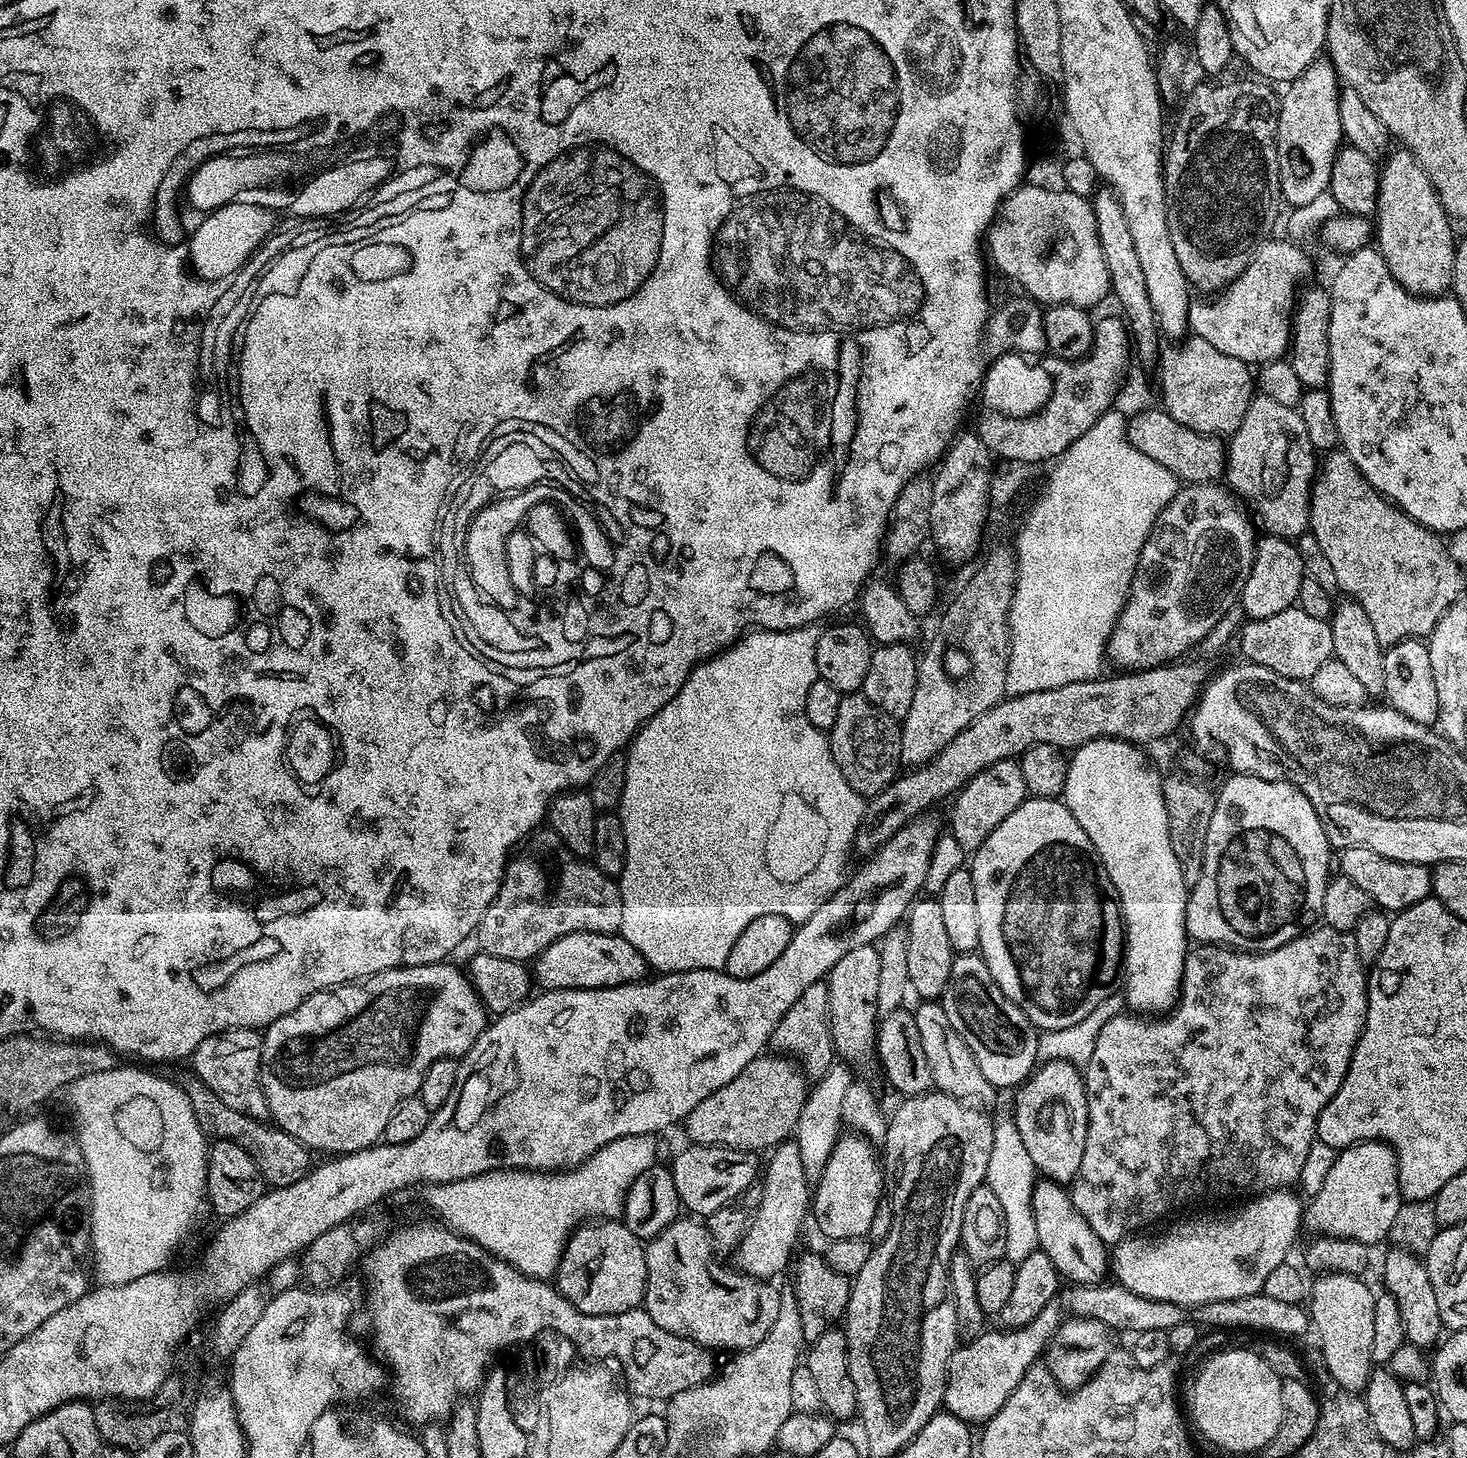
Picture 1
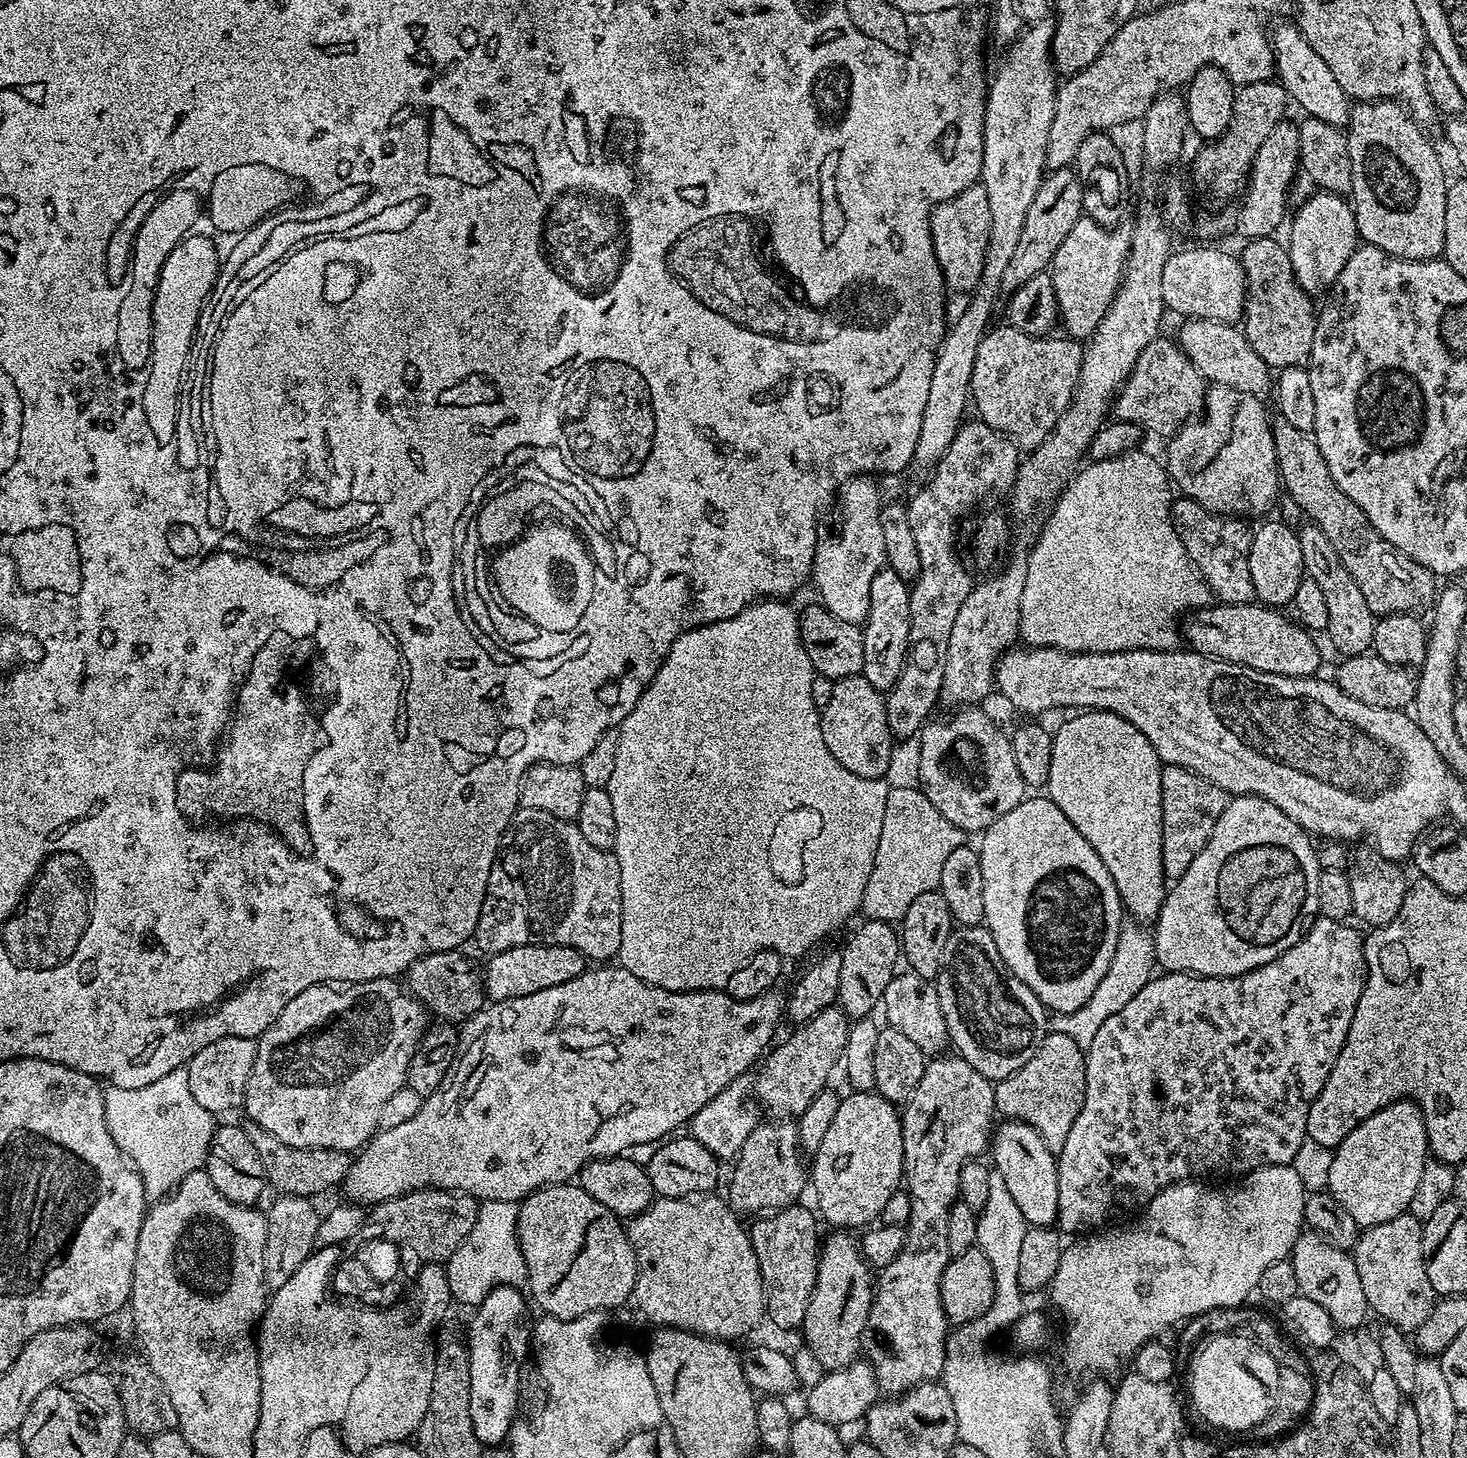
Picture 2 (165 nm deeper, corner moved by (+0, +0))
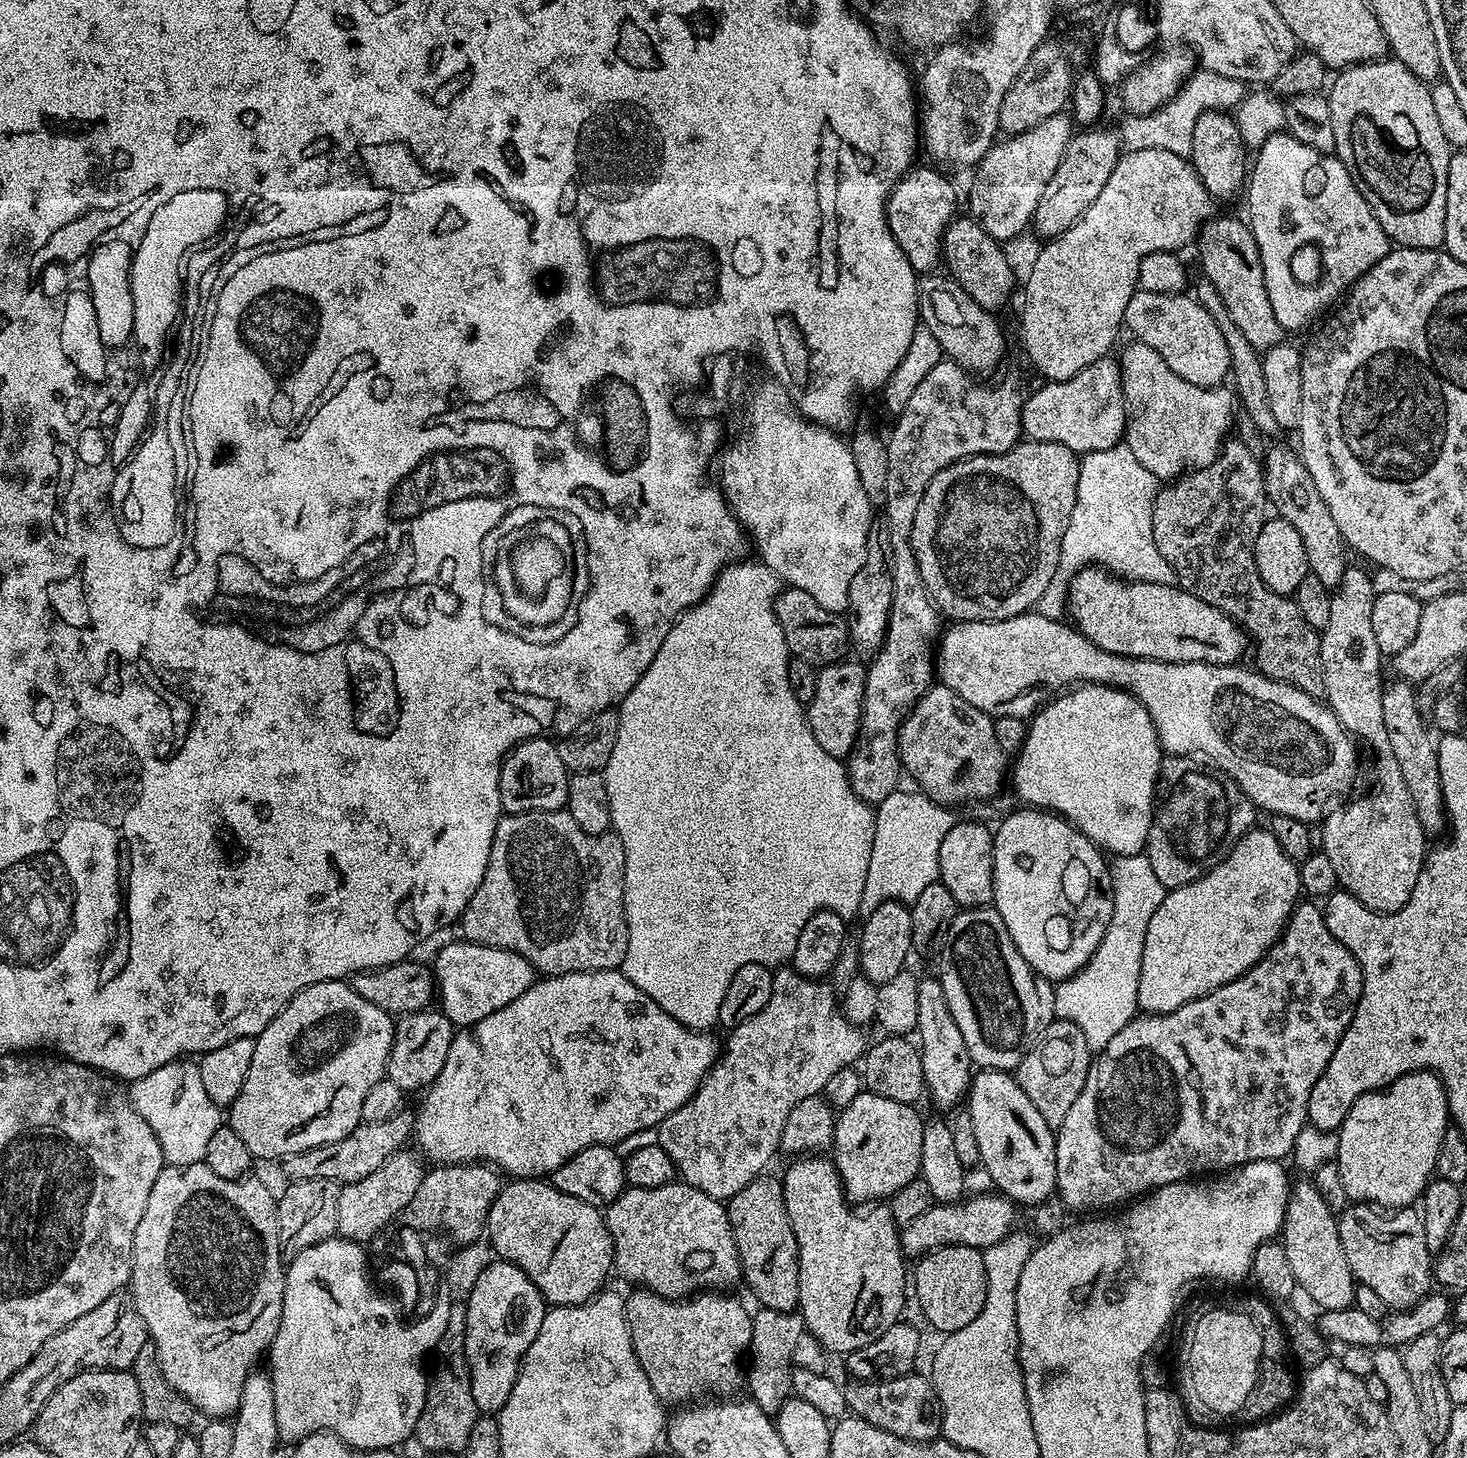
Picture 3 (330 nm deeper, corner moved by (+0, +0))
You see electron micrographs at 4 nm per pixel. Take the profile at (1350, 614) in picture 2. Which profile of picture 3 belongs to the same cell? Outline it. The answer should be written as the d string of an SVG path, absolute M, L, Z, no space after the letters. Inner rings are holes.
M1284 444L1274 445L1265 456L1262 456L1262 467L1264 470L1264 492L1268 496L1271 511L1273 508L1276 511L1273 513L1279 519L1290 522L1290 526L1294 526L1294 530L1298 530L1298 535L1302 538L1302 546L1306 546L1306 562L1309 573L1322 578L1322 582L1330 590L1336 589L1342 582L1342 574L1350 566L1350 560L1344 557L1344 552L1346 553L1344 539L1334 522L1334 517L1330 515L1330 509L1327 508L1326 502L1322 502L1322 494L1318 494L1318 486L1314 486L1314 478L1310 478L1299 455L1293 449L1291 452Z

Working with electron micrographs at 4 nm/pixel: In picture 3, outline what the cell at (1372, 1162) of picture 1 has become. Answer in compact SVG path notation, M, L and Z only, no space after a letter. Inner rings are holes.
M1411 1072L1399 1076L1394 1083L1376 1092L1362 1094L1362 1098L1350 1106L1346 1118L1340 1123L1338 1154L1334 1161L1342 1174L1342 1186L1346 1186L1349 1201L1375 1206L1380 1210L1413 1207L1433 1179L1442 1134L1446 1134L1449 1127L1448 1095L1443 1082L1434 1072Z

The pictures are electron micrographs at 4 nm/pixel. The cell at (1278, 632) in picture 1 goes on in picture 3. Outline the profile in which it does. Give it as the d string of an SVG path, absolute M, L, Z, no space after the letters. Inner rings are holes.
M1085 566L1071 577L1068 586L1068 599L1066 601L1066 612L1070 617L1071 623L1077 632L1089 640L1094 642L1094 646L1098 646L1102 650L1110 650L1110 654L1118 654L1119 656L1133 656L1134 658L1143 658L1144 660L1157 660L1158 662L1178 662L1185 664L1186 662L1202 662L1203 664L1236 664L1244 656L1244 651L1249 651L1250 641L1248 633L1236 623L1235 620L1229 618L1225 612L1218 610L1214 606L1210 606L1210 602L1202 602L1202 598L1194 598L1194 594L1187 592L1185 588L1177 586L1175 583L1155 584L1154 582L1146 582L1145 580L1130 580L1117 578L1113 573L1099 566Z

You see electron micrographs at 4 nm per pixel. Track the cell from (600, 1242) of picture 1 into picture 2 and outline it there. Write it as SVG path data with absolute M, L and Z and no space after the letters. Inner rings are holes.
M579 1183L550 1184L538 1189L537 1192L530 1193L525 1200L519 1201L516 1214L516 1237L520 1243L522 1258L526 1262L526 1270L528 1271L526 1288L530 1296L530 1291L532 1291L533 1297L531 1296L531 1299L534 1301L534 1304L534 1299L536 1299L536 1304L541 1308L539 1310L541 1313L553 1316L559 1320L573 1320L591 1312L616 1310L619 1304L624 1304L627 1300L629 1303L633 1299L636 1290L636 1259L634 1258L632 1243L628 1240L625 1225L622 1223L621 1217L616 1216L610 1210L606 1210L606 1206L602 1206L602 1202L598 1202L595 1198L590 1198L590 1194L586 1194L586 1190L581 1188Z

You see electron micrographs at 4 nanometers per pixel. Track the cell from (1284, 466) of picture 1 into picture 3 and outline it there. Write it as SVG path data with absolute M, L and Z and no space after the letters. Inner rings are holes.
M1139 342L1131 343L1118 356L1120 385L1126 405L1126 443L1130 454L1134 454L1134 458L1138 458L1138 462L1142 462L1142 466L1146 466L1146 470L1150 470L1150 474L1154 474L1160 482L1171 482L1189 470L1210 466L1229 435L1232 404L1234 408L1233 393L1229 389L1227 392L1224 386L1203 388L1194 382L1186 382L1186 378L1178 378L1178 374L1174 374L1174 370L1162 362L1162 354L1158 354L1158 350L1150 350L1150 346Z

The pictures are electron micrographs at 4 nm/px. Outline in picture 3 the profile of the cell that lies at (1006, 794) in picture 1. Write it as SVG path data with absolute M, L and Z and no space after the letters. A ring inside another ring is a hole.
M943 686L929 688L927 694L912 707L900 725L900 762L905 773L916 779L915 787L934 803L945 806L972 804L975 800L988 800L1000 792L1010 772L1009 757L1004 755L998 738L994 738L994 719L978 706L970 706L966 698L954 694Z

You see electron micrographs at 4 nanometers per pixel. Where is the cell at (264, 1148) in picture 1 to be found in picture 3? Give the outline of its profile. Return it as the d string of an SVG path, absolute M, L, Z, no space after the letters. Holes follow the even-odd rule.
M401 1110L396 1112L386 1122L361 1122L357 1128L346 1138L338 1142L323 1144L317 1148L311 1148L305 1152L299 1152L293 1156L285 1156L282 1161L284 1172L288 1175L289 1181L293 1180L332 1180L341 1186L350 1182L358 1182L358 1178L366 1178L366 1174L378 1170L386 1158L401 1151L404 1144L409 1143L416 1126L415 1111Z

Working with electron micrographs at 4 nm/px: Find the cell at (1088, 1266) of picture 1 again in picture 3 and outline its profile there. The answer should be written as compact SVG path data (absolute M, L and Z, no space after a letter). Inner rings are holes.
M997 1068L980 1070L972 1077L966 1097L966 1110L974 1122L974 1135L978 1138L980 1164L985 1168L987 1179L1009 1200L1017 1205L1035 1206L1041 1204L1047 1196L1056 1192L1056 1134L1053 1128L1046 1126L1042 1114L1038 1114L1034 1102L1026 1098L1026 1090L1018 1086L1011 1071L999 1072Z

